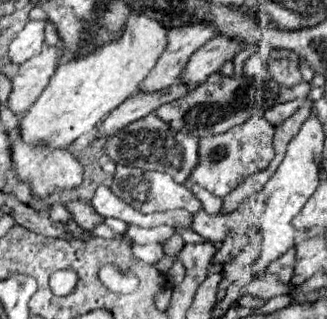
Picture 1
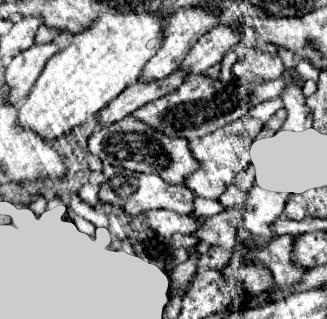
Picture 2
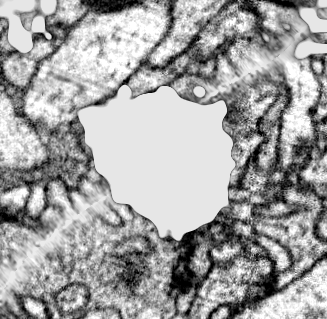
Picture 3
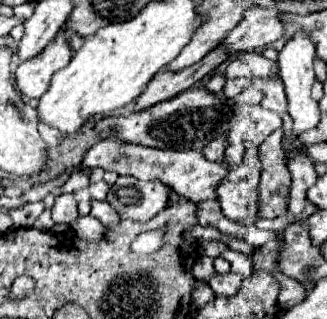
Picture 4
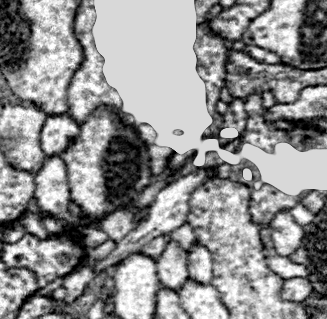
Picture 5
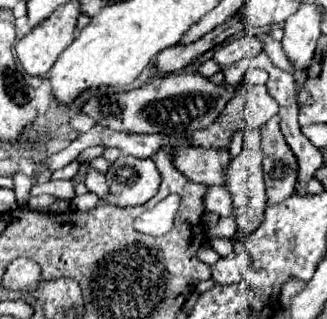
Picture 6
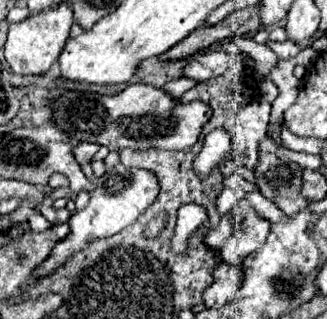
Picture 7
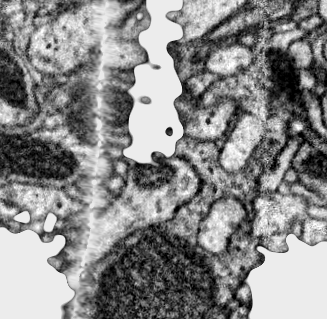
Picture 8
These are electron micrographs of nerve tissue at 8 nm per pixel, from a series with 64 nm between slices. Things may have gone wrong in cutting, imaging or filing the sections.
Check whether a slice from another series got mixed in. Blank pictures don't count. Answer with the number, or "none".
5

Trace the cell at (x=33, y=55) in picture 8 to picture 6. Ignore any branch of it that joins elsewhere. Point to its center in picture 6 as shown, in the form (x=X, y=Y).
(x=39, y=51)

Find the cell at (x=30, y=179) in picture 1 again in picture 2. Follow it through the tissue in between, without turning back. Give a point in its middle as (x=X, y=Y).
(x=20, y=151)

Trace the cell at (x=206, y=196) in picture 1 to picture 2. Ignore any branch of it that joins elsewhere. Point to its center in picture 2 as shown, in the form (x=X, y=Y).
(x=203, y=209)

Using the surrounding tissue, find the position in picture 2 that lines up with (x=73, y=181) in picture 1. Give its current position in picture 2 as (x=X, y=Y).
(x=59, y=183)

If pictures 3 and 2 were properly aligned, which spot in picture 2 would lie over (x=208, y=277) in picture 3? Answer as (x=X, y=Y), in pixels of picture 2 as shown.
(x=194, y=291)

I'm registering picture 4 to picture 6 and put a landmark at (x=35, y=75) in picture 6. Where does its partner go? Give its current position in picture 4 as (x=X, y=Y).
(x=35, y=94)

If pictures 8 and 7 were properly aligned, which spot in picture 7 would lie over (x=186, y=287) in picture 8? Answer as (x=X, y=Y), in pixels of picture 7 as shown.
(x=153, y=294)

